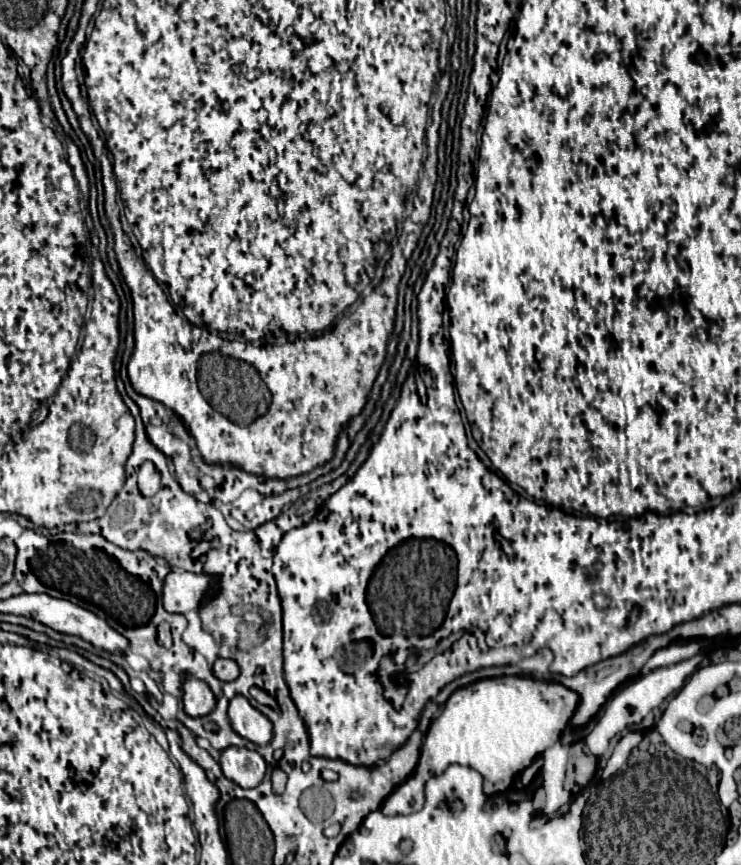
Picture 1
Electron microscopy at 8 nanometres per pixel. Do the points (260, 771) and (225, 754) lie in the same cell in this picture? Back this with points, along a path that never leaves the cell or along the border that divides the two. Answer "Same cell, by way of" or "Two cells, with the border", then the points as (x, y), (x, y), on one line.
Same cell, by way of (238, 774)

